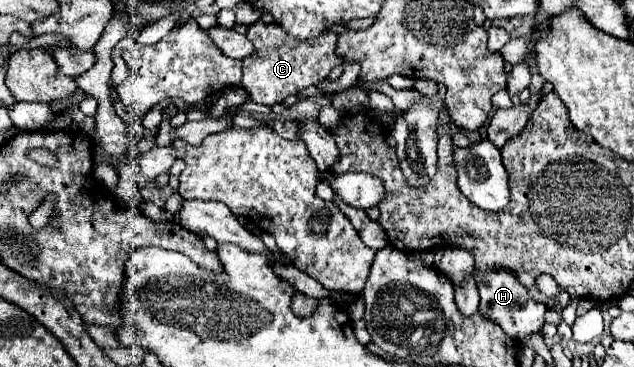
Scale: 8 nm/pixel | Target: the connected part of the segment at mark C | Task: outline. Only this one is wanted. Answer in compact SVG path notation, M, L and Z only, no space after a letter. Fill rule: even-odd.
M262 20L248 26L248 40L254 44L254 52L242 60L242 88L248 90L248 96L258 104L282 102L286 96L298 94L300 90L314 86L330 74L330 70L342 60L334 54L336 34L320 34L312 40L292 38L278 24L264 24Z

